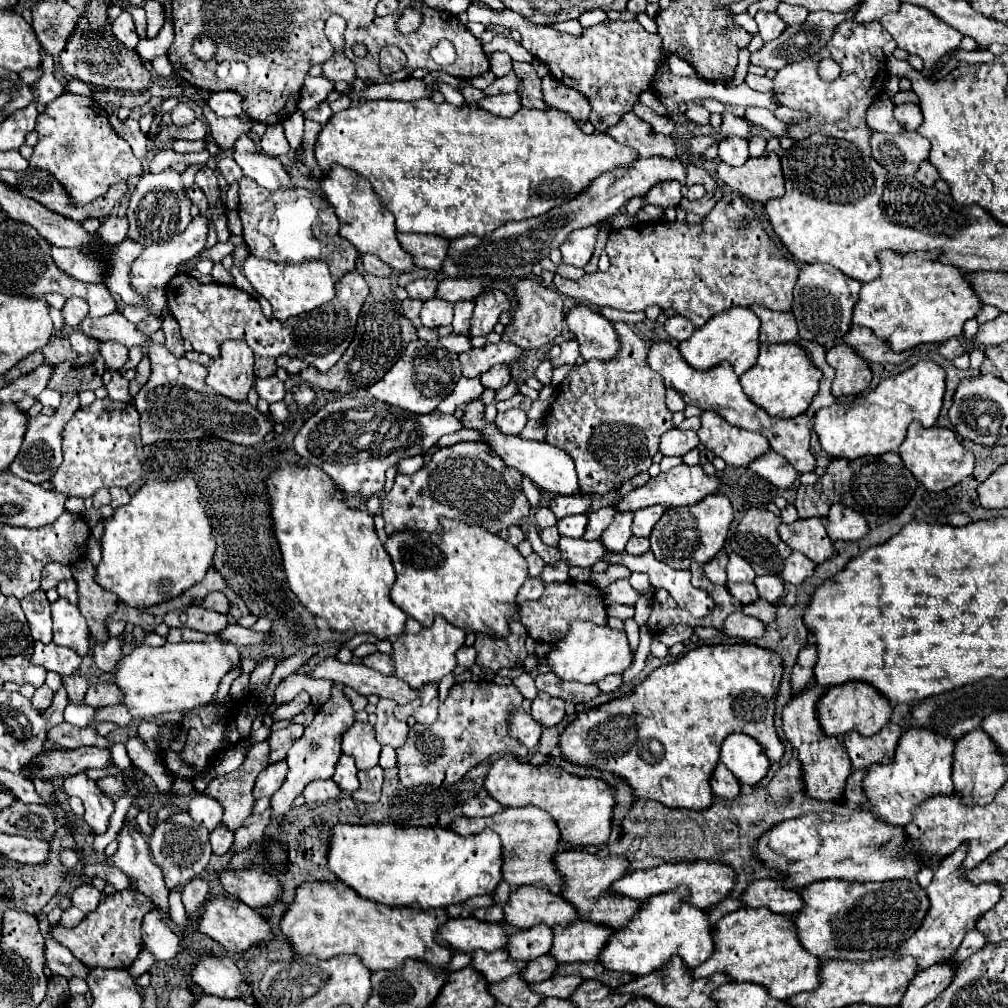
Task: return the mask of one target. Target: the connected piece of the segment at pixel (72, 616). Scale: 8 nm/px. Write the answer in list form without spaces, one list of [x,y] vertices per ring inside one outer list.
[[[58,598],[52,604],[52,622],[54,622],[54,638],[52,638],[54,644],[72,648],[78,656],[88,654],[90,632],[78,606],[70,604],[66,598]]]

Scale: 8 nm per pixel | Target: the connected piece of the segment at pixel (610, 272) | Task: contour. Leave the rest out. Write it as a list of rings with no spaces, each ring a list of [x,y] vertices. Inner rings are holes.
[[[728,190],[726,196],[712,208],[700,224],[688,222],[650,222],[636,224],[630,228],[610,232],[606,254],[610,256],[610,268],[606,272],[598,270],[594,274],[584,274],[580,280],[568,280],[554,276],[554,286],[558,292],[576,298],[586,306],[610,306],[624,312],[646,310],[652,304],[658,304],[662,310],[672,308],[680,316],[694,322],[696,328],[704,326],[714,314],[728,310],[730,306],[752,306],[760,304],[770,310],[786,312],[792,304],[792,288],[798,278],[798,264],[782,254],[778,244],[770,238],[760,212],[754,210],[742,196],[734,190]]]

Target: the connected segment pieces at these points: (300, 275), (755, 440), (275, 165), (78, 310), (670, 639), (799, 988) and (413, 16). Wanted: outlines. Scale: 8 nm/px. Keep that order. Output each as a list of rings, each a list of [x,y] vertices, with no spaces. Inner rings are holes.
[[[248,256],[244,266],[244,276],[254,286],[258,294],[262,294],[272,304],[272,314],[278,320],[288,320],[292,316],[310,312],[326,302],[330,302],[334,292],[334,278],[328,270],[328,264],[314,260],[314,262],[302,262],[302,264],[286,264],[286,262],[270,262],[256,256]]]
[[[706,410],[700,414],[702,426],[698,430],[700,442],[720,456],[728,466],[742,468],[762,456],[770,444],[760,432],[750,432],[728,424],[720,414]]]
[[[240,136],[234,144],[234,156],[236,164],[242,168],[244,176],[252,178],[260,186],[272,190],[282,186],[292,186],[292,180],[278,158],[266,156],[258,152],[254,140],[250,136]]]
[[[68,298],[62,308],[64,324],[68,326],[78,326],[86,314],[88,314],[88,304],[84,304],[84,300],[80,298]]]
[[[670,626],[670,628],[666,628],[664,634],[658,636],[658,640],[664,640],[668,646],[672,646],[676,642],[682,642],[686,638],[686,634],[692,636],[694,630],[690,626]]]
[[[738,908],[736,912],[730,912],[728,916],[716,922],[716,926],[712,928],[712,940],[714,952],[706,962],[692,970],[694,980],[706,978],[714,972],[724,972],[736,982],[754,982],[764,986],[768,994],[776,1000],[786,1000],[796,992],[808,992],[808,988],[816,988],[816,964],[820,964],[820,960],[816,960],[816,956],[812,956],[808,950],[800,948],[800,942],[796,940],[794,926],[790,924],[788,916],[768,912],[768,908]]]
[[[412,6],[404,8],[402,16],[396,20],[396,28],[398,28],[398,32],[404,34],[404,36],[416,32],[416,30],[420,28],[420,24],[422,24],[422,12],[416,10],[416,8],[412,8]]]

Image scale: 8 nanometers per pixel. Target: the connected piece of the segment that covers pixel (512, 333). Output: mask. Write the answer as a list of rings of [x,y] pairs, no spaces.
[[[524,278],[520,282],[516,282],[514,286],[514,312],[512,312],[512,322],[508,324],[502,333],[502,341],[512,342],[520,348],[542,348],[546,344],[550,344],[552,340],[556,340],[562,334],[562,326],[564,326],[564,318],[562,318],[562,296],[546,286],[542,286],[538,280],[534,278]]]

